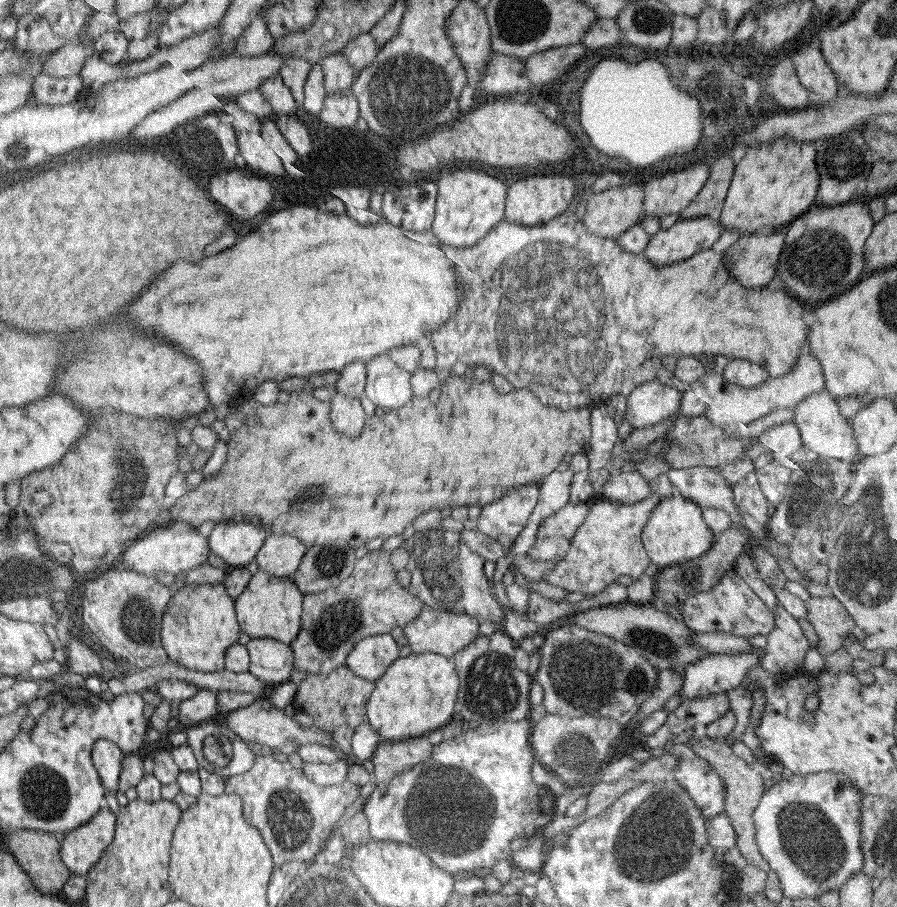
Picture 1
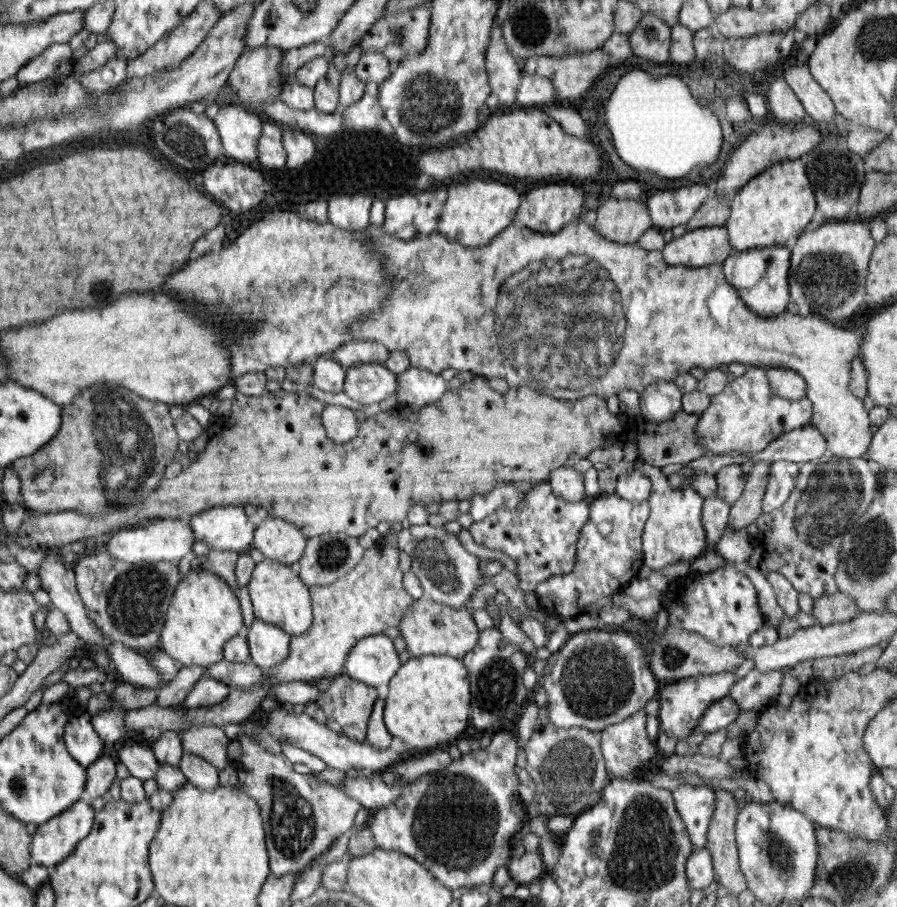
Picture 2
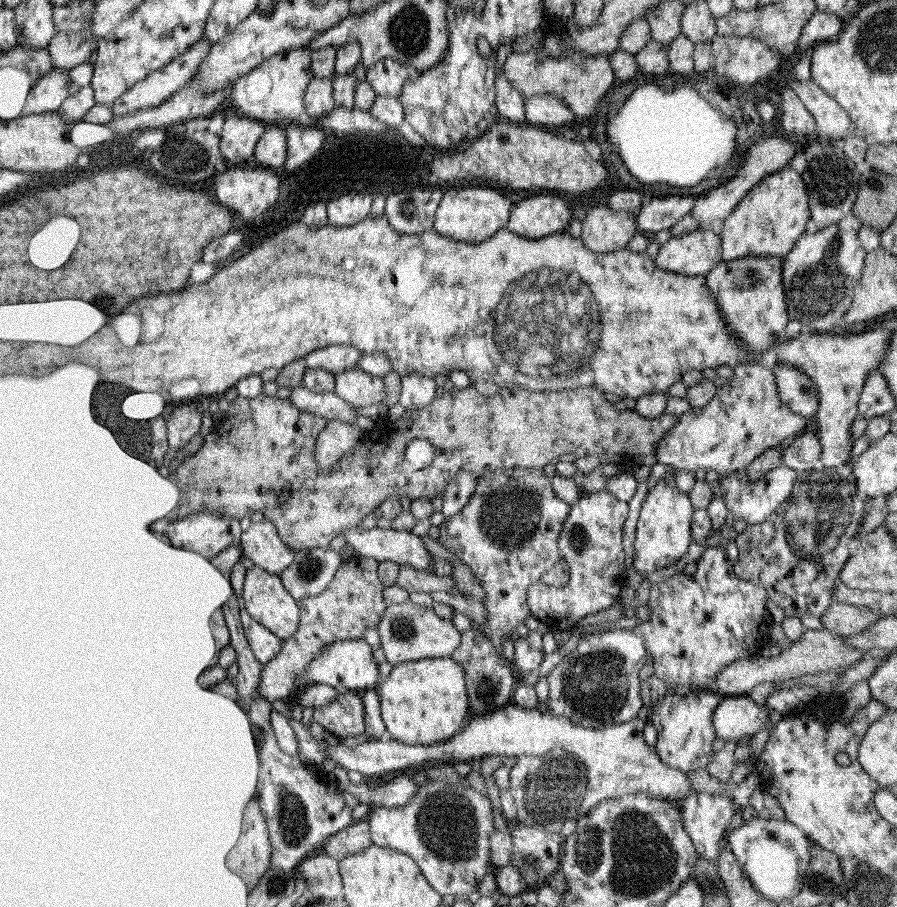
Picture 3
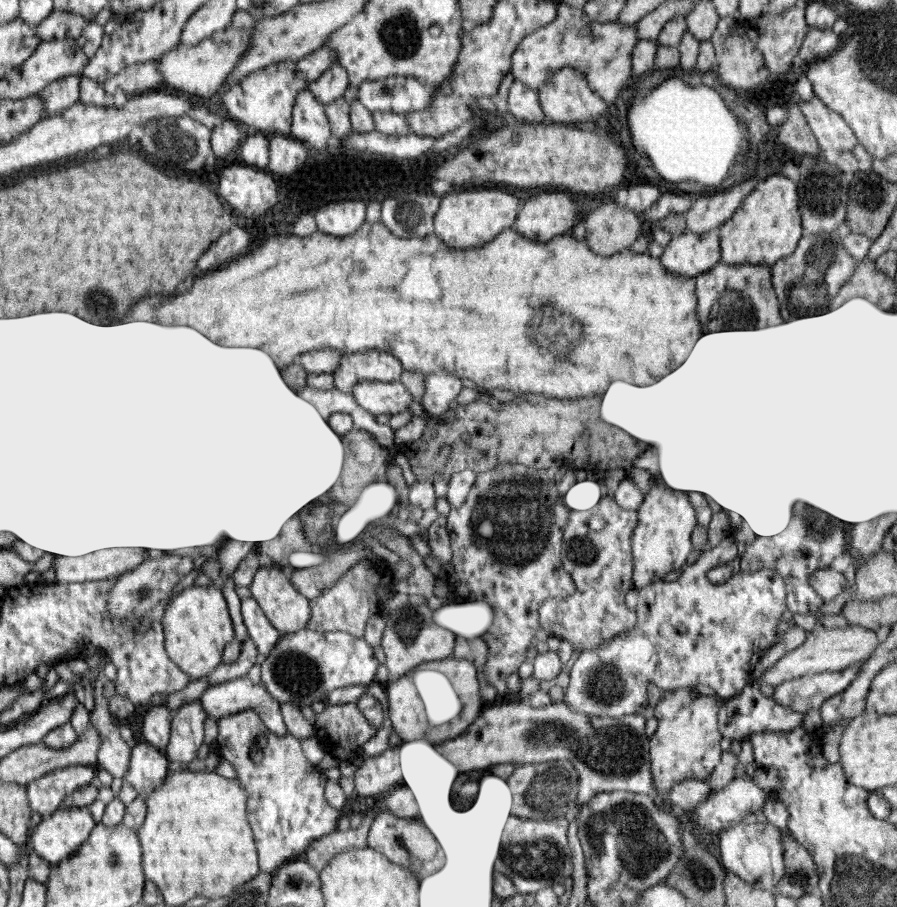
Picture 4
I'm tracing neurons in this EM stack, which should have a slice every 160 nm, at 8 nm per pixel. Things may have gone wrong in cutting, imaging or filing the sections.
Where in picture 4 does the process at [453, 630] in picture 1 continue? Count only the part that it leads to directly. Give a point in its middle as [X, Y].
[414, 635]

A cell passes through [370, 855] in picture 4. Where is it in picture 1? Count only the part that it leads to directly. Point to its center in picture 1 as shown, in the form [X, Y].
[396, 876]

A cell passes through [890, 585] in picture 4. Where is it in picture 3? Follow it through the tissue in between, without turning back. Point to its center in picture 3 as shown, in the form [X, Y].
[878, 566]

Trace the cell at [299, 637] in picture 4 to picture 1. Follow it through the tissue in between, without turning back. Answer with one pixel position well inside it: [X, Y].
[371, 657]

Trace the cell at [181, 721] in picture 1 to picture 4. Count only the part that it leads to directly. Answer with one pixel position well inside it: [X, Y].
[231, 698]

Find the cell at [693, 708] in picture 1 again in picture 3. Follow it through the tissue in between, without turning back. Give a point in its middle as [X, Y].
[739, 716]

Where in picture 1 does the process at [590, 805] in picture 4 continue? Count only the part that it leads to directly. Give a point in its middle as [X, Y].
[637, 878]

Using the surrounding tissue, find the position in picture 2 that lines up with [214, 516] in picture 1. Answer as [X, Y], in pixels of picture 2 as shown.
[215, 497]

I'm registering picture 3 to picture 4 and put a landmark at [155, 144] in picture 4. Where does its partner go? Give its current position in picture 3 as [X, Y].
[156, 161]

